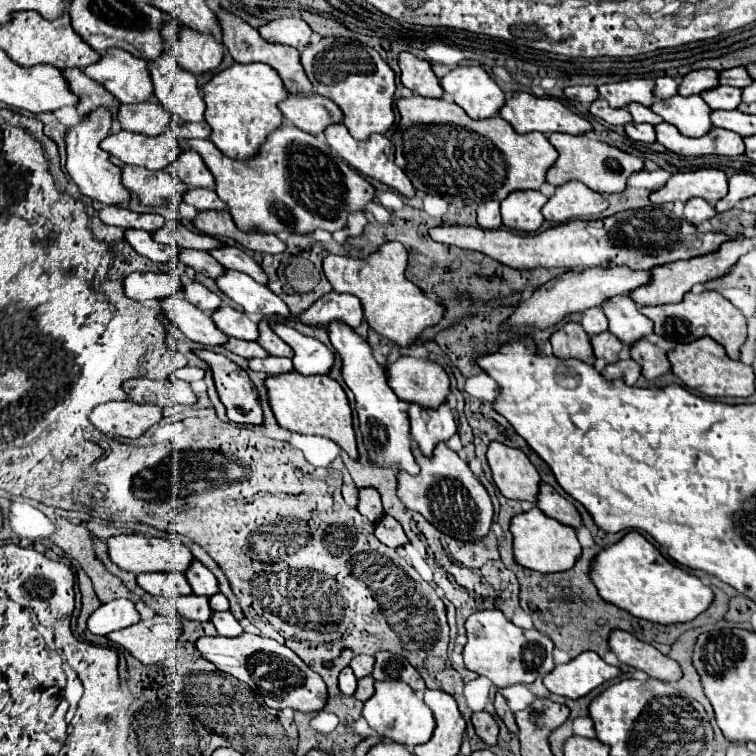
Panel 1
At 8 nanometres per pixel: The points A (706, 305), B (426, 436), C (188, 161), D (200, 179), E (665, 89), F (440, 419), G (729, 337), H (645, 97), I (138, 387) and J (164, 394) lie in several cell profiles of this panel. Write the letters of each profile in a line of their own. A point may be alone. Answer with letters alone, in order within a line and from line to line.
A G
B F
C D
E
H
I J

